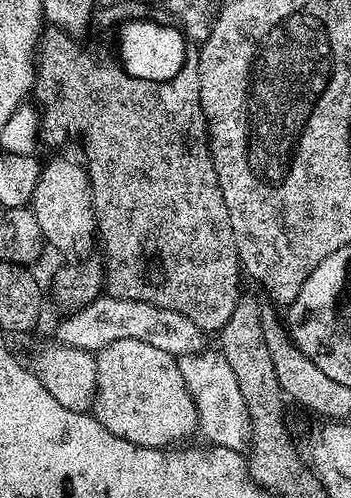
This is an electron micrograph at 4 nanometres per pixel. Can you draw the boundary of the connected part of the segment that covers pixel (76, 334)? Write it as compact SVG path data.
M99 296L66 317L70 318L58 326L57 341L63 346L97 352L112 344L112 340L144 340L144 344L152 344L152 348L161 348L175 356L197 354L203 349L204 332L199 326L192 324L188 316L156 304Z

